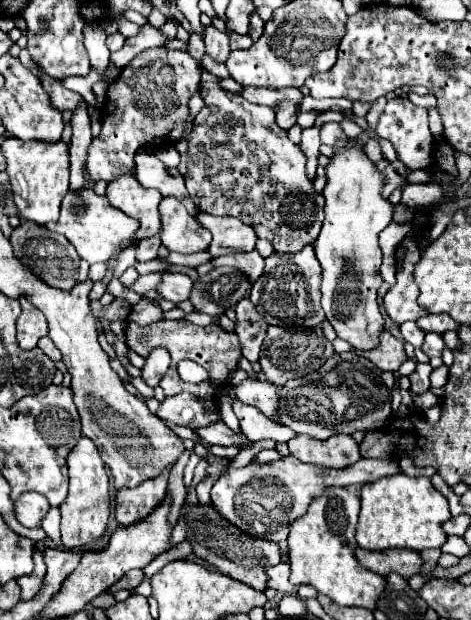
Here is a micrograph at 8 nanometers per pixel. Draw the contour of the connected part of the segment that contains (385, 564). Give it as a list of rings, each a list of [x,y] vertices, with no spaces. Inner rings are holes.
[[[356,548],[354,554],[366,570],[372,570],[380,576],[396,572],[408,580],[410,576],[420,574],[420,570],[422,570],[422,558],[414,550],[372,552],[372,550],[364,550],[364,548]]]

